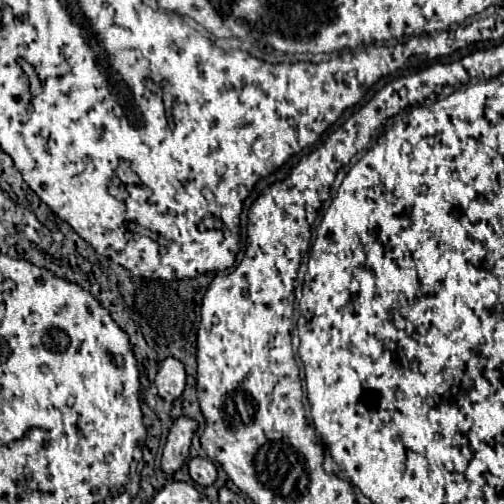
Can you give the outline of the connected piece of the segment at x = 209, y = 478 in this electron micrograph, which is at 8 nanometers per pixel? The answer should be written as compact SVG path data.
M193 458L189 462L189 474L201 486L213 486L217 480L217 468L207 458Z

